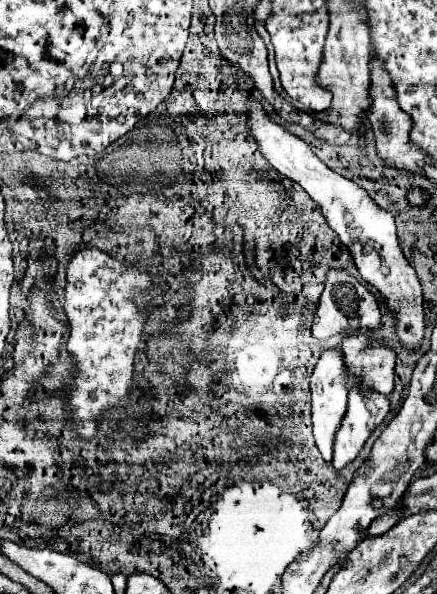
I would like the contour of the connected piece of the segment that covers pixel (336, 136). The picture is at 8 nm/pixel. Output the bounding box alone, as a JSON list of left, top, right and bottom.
[313,123,349,145]

